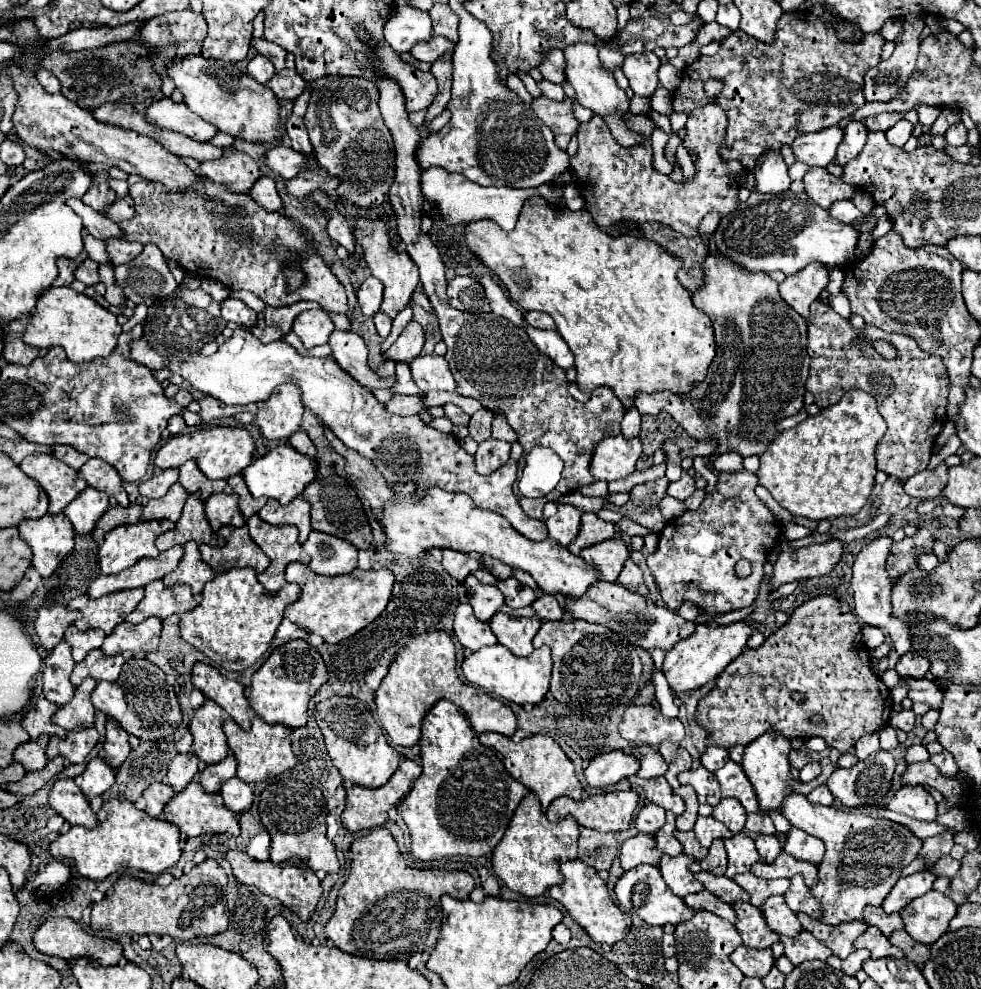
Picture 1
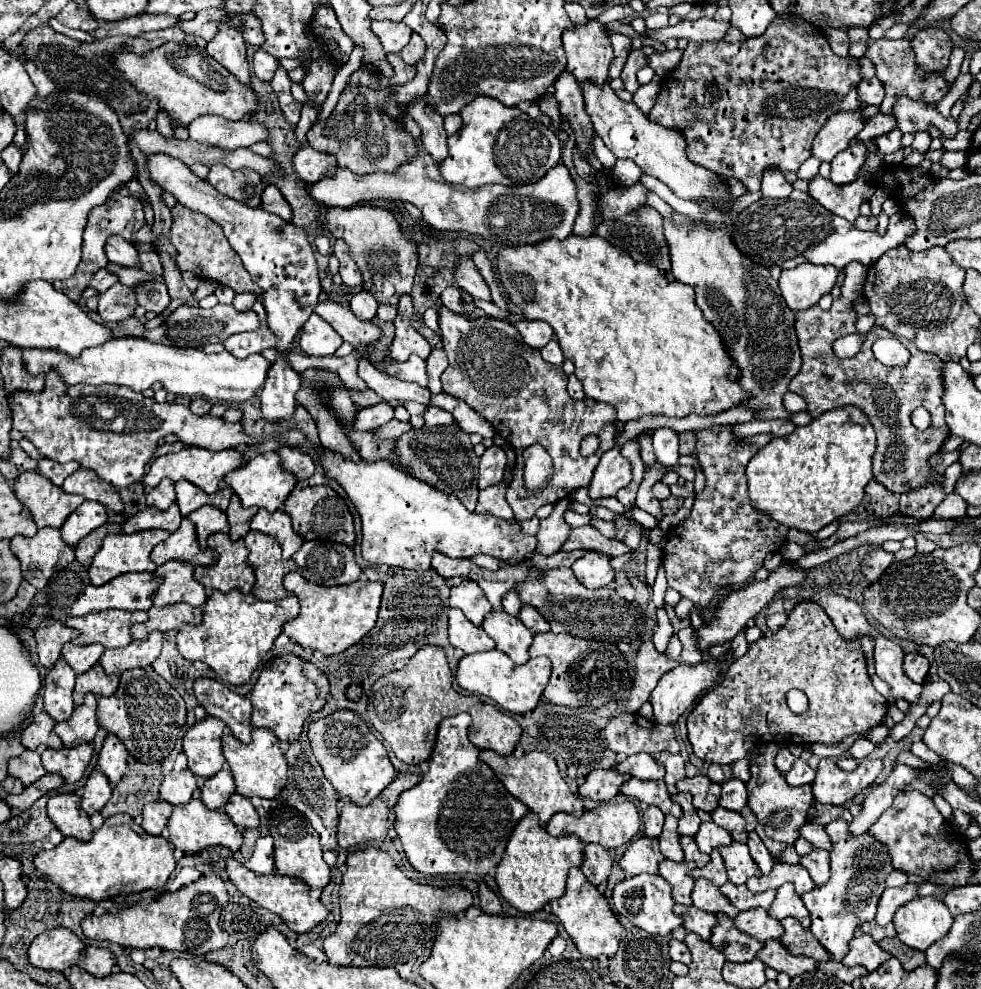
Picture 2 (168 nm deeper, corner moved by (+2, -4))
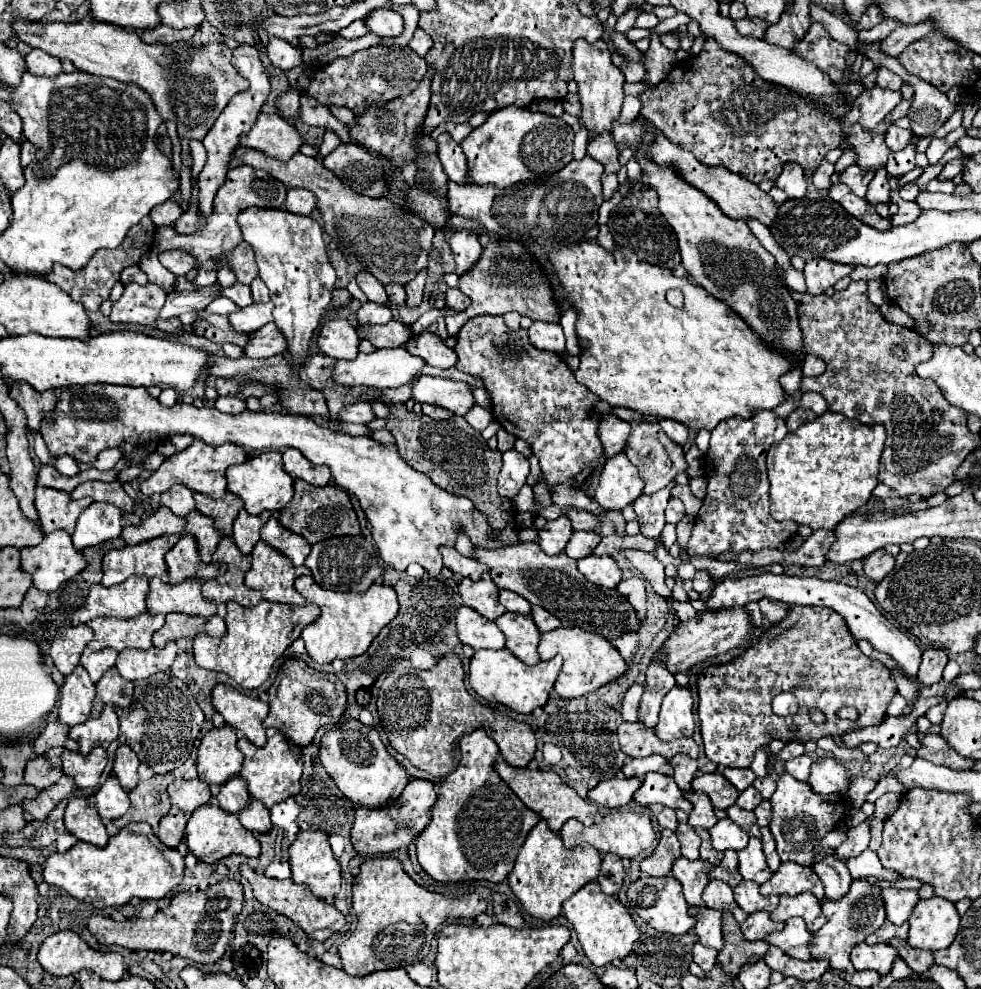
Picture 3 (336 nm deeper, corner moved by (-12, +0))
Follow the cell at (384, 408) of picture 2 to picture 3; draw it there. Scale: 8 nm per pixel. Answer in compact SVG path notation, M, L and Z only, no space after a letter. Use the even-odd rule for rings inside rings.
M359 402L359 404L353 404L349 408L345 408L341 412L341 420L343 422L355 422L355 424L369 424L371 420L375 420L375 414L373 414L373 406L369 402Z

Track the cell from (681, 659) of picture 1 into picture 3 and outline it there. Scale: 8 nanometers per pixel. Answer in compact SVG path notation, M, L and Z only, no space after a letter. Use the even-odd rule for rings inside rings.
M675 686L661 704L655 730L663 740L693 736L693 692L689 686Z

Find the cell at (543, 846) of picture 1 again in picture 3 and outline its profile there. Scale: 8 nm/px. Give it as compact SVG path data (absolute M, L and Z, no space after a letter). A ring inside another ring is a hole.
M539 820L531 832L527 834L525 844L519 850L517 862L507 876L507 882L515 894L515 898L523 904L523 908L543 922L549 922L559 916L561 904L571 898L579 888L587 882L595 880L601 868L601 852L593 846L579 844L575 848L565 848L563 840L557 832L549 828L547 822Z

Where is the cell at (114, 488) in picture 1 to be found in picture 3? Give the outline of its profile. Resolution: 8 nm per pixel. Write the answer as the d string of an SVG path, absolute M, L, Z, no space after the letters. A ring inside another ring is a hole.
M101 480L83 482L71 492L71 498L79 500L83 496L91 496L97 502L115 504L119 510L125 510L125 512L133 512L133 504L135 504L133 498L125 494L125 490L121 488L121 482L117 480L115 482L101 482Z

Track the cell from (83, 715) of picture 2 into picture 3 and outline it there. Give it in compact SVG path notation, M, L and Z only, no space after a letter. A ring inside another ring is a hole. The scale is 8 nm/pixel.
M103 706L99 718L89 718L83 724L77 724L69 730L69 736L79 744L79 752L87 754L95 746L107 748L119 736L119 718L113 706Z

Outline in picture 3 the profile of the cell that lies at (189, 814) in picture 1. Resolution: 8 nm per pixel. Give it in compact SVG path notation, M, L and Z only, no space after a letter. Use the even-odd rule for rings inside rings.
M203 804L191 814L185 826L185 844L189 852L197 856L197 860L207 864L213 864L229 854L245 854L249 858L259 856L259 840L255 838L255 834L243 828L243 824L235 814L227 814L223 808L213 804Z

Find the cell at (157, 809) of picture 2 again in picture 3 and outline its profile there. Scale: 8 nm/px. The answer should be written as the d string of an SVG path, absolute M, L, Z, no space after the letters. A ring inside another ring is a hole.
M171 806L171 810L161 818L159 822L159 840L165 844L165 846L171 846L171 848L177 848L179 842L183 840L183 830L185 830L185 824L187 824L187 816L183 810L179 810L177 806Z

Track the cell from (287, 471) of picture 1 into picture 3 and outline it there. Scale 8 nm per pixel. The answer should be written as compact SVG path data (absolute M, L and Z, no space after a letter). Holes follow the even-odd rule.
M261 452L259 456L249 458L243 464L235 464L227 468L227 490L241 496L245 502L245 510L251 514L259 514L263 510L281 512L293 498L293 478L283 470L281 452Z

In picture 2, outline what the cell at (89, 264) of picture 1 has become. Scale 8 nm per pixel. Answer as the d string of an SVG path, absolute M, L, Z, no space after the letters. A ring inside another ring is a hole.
M99 270L95 276L93 276L93 280L91 280L91 286L97 290L97 292L105 292L107 288L111 288L113 284L117 284L119 282L119 278L113 274L113 272L109 272L109 270Z

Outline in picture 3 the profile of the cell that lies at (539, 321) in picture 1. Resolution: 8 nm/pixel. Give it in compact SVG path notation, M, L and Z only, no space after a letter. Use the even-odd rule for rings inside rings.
M535 320L527 332L529 332L529 340L535 348L549 350L549 352L555 352L555 354L565 352L565 334L563 334L561 324Z

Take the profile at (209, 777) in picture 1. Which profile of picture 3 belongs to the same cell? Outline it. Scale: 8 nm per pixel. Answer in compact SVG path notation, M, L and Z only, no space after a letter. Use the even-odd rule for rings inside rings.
M241 776L229 778L223 786L221 792L217 794L219 806L231 814L237 814L247 802L249 802L249 792L247 792L247 782Z

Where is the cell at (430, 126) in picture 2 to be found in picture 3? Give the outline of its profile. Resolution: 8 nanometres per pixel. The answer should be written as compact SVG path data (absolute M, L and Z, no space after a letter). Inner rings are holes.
M443 132L437 138L439 144L439 160L443 164L445 174L453 180L453 182L467 182L467 160L463 150L459 148L459 144L447 134Z

